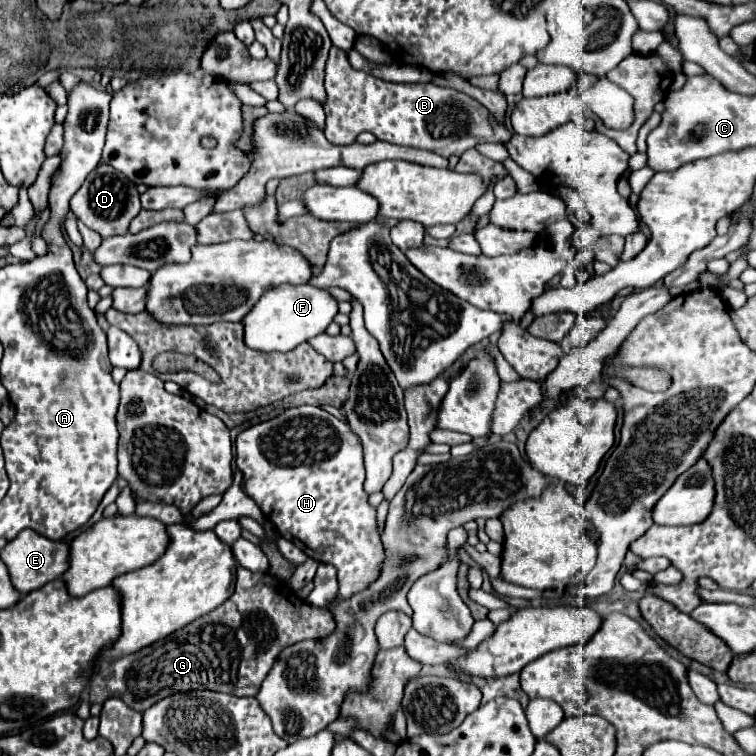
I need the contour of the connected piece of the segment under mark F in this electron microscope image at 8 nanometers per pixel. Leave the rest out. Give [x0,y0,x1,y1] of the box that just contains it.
[242,285,338,353]

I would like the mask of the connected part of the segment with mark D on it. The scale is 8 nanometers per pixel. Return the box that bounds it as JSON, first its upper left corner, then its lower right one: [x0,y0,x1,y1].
[70,163,142,239]

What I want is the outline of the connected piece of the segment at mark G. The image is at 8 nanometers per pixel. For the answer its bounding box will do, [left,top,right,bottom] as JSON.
[90,565,334,711]

